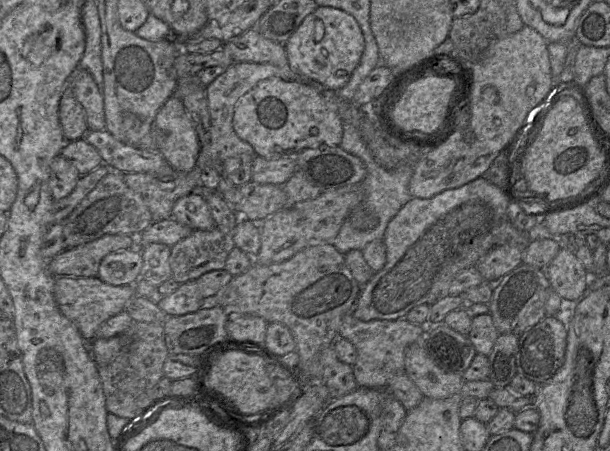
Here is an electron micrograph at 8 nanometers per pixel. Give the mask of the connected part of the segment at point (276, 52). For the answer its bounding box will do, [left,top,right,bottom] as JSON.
[222,29,289,67]

